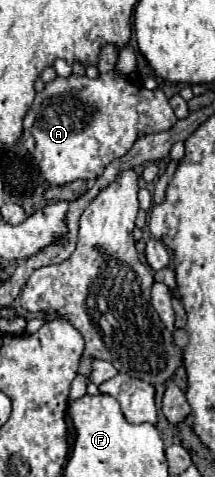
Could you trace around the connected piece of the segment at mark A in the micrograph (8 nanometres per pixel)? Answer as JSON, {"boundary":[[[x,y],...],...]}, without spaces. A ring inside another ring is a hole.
{"boundary":[[[105,44],[99,52],[97,78],[57,76],[45,84],[43,92],[35,94],[23,118],[23,138],[49,184],[63,186],[75,180],[97,180],[109,162],[127,154],[139,134],[169,130],[177,122],[167,96],[161,90],[145,90],[131,84],[125,74],[115,70],[117,58],[119,48]]]}

